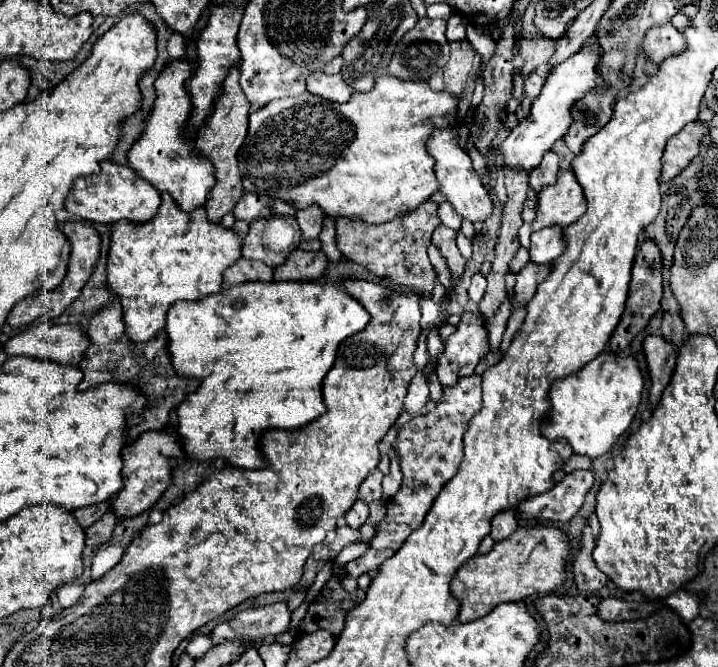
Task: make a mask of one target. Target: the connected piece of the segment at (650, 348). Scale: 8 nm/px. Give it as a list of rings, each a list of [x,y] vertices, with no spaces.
[[[661,335],[645,337],[643,349],[647,355],[649,375],[653,381],[651,391],[649,391],[649,405],[651,405],[651,409],[655,409],[661,401],[661,393],[665,391],[667,383],[671,381],[671,373],[677,365],[677,351]]]

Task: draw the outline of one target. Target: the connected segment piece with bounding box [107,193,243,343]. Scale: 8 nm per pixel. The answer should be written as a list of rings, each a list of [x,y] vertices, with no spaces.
[[[163,193],[163,203],[153,219],[141,225],[133,225],[131,221],[117,221],[117,225],[111,229],[107,281],[109,289],[121,297],[129,339],[137,343],[153,339],[155,333],[165,327],[167,311],[177,299],[201,299],[205,295],[219,293],[223,285],[223,271],[241,257],[241,241],[243,237],[237,231],[227,229],[221,223],[213,225],[209,219],[205,219],[205,205],[197,207],[193,213],[185,213],[169,197],[169,193]]]

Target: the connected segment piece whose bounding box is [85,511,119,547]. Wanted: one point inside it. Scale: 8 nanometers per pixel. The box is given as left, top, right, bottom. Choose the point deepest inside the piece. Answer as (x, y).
(100, 532)

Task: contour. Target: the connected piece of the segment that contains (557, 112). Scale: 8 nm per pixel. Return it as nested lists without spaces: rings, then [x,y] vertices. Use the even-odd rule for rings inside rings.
[[[593,39],[589,45],[579,49],[573,57],[563,61],[561,65],[555,65],[541,89],[541,95],[533,101],[529,117],[523,119],[519,125],[515,125],[509,131],[509,137],[499,143],[499,151],[503,155],[503,165],[531,171],[537,167],[543,159],[543,155],[553,147],[553,143],[569,131],[569,125],[573,123],[573,117],[569,109],[573,109],[573,103],[577,103],[585,91],[597,89],[601,85],[601,77],[597,77],[597,61],[601,59],[601,49],[597,49],[597,41]]]

